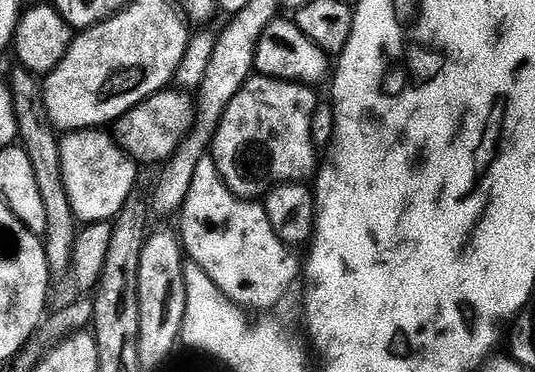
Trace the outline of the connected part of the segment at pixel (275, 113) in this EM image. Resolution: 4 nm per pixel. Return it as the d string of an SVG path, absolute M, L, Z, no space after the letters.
M251 76L240 88L240 92L232 100L232 104L228 104L228 108L224 112L224 116L220 120L218 130L214 134L212 143L212 157L216 168L220 172L220 176L224 180L224 184L233 192L237 198L244 198L247 200L262 200L266 195L276 186L281 186L283 182L300 182L305 183L306 177L315 173L316 167L319 165L320 158L316 153L316 147L312 140L312 132L310 131L310 118L314 114L314 107L316 105L315 91L309 86L303 86L297 82L282 82L278 78L264 78L261 76Z

